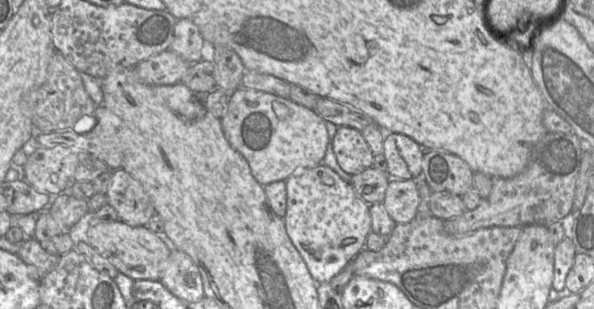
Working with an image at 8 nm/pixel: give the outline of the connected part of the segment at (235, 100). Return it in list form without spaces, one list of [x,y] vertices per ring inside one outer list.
[[[243,87],[230,94],[221,125],[229,144],[246,159],[253,177],[263,187],[320,165],[329,143],[326,121],[314,110],[290,99]]]

